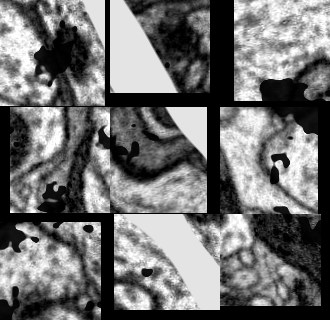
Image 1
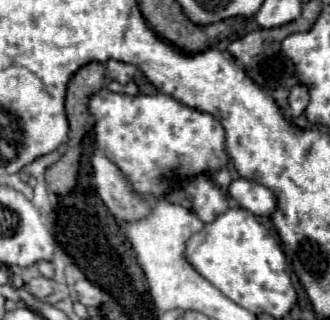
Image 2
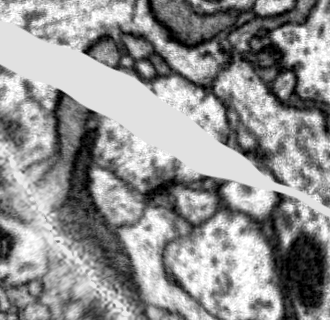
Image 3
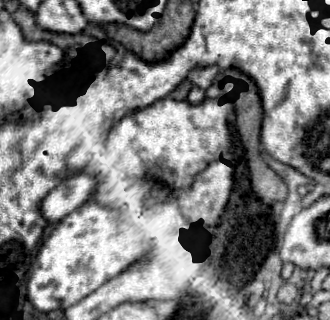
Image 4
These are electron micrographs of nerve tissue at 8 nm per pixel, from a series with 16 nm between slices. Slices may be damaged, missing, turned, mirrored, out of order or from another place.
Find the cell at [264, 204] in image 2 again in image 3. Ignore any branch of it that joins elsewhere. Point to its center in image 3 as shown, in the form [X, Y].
[245, 191]

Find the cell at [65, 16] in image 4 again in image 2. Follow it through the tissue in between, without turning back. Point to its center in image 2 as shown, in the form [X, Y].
[281, 6]

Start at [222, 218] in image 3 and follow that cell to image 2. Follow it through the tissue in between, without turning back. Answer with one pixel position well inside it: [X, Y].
[235, 254]

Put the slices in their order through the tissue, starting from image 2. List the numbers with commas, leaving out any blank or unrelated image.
2, 1, 4, 3

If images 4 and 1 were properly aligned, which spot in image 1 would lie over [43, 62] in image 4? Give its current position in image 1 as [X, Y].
[199, 27]

